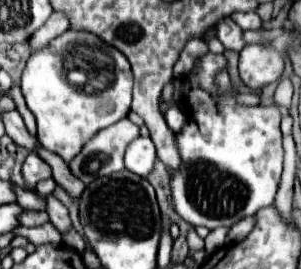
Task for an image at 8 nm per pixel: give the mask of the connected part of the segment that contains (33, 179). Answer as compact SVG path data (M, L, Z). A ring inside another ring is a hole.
M29 153L29 157L23 163L23 177L29 187L35 187L37 181L51 177L51 167L47 167L47 163L39 159L39 155Z

